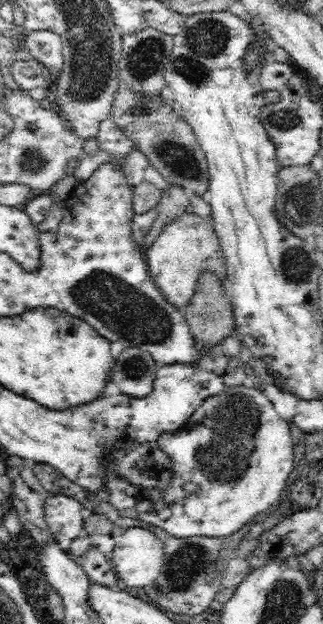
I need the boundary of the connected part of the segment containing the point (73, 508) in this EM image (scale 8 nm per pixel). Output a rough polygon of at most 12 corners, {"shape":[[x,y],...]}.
{"shape":[[50,495],[44,521],[52,535],[72,540],[84,528],[83,505]]}

